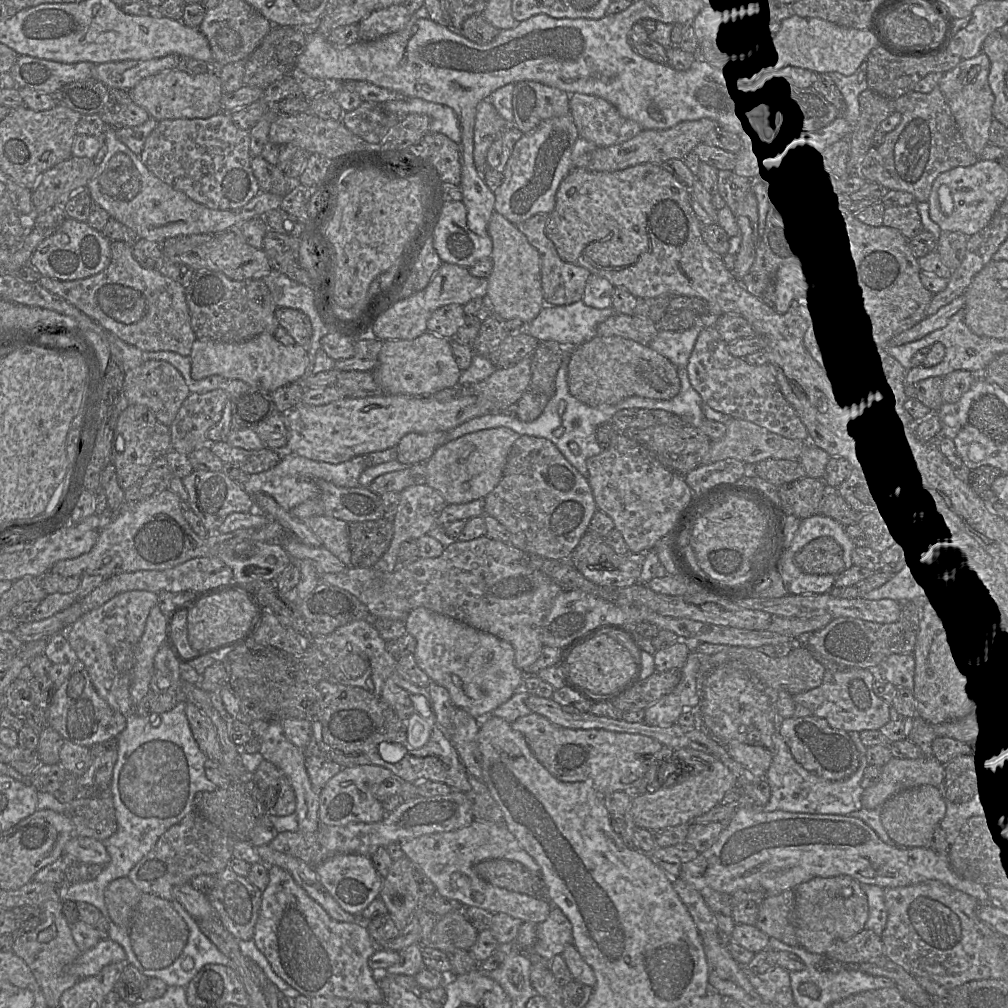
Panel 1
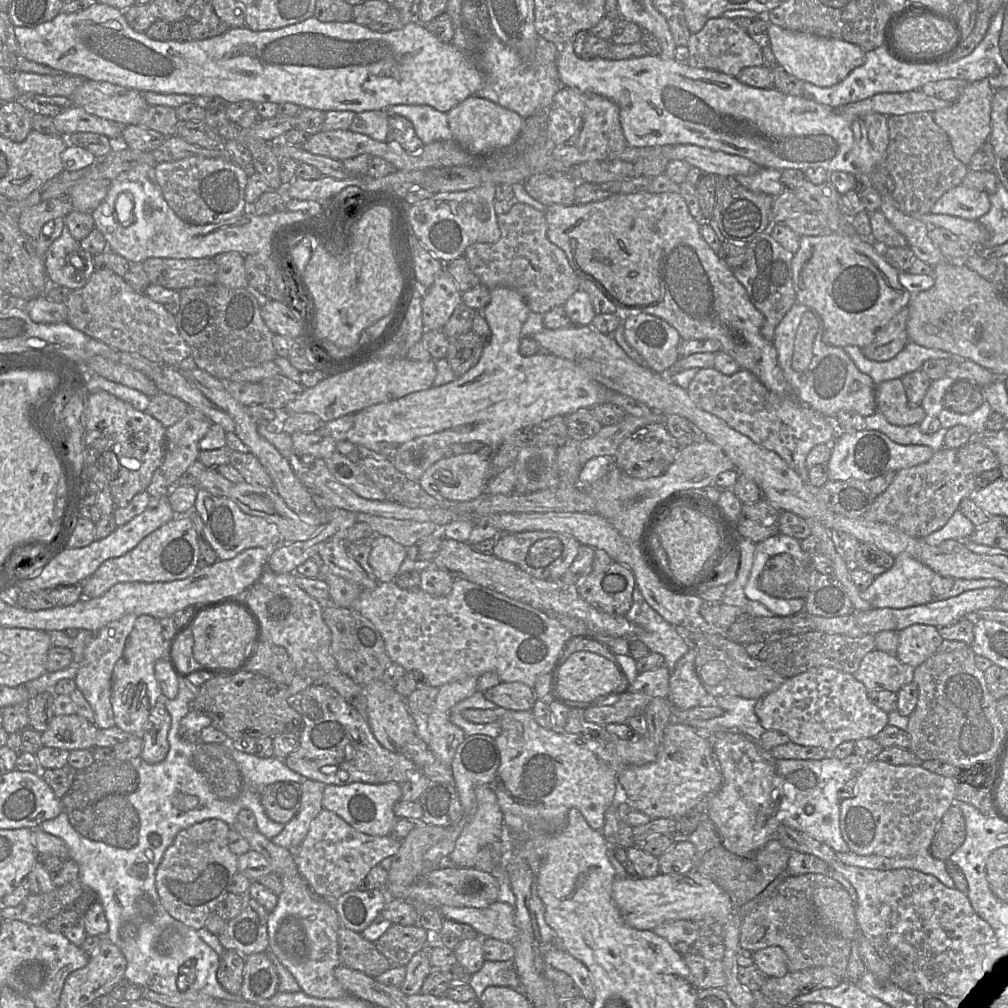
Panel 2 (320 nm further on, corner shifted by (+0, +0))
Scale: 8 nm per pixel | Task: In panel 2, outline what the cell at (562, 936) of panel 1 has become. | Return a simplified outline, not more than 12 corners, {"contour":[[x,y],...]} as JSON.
{"contour":[[513,960],[486,961],[468,983],[481,996],[488,986],[521,989]]}

